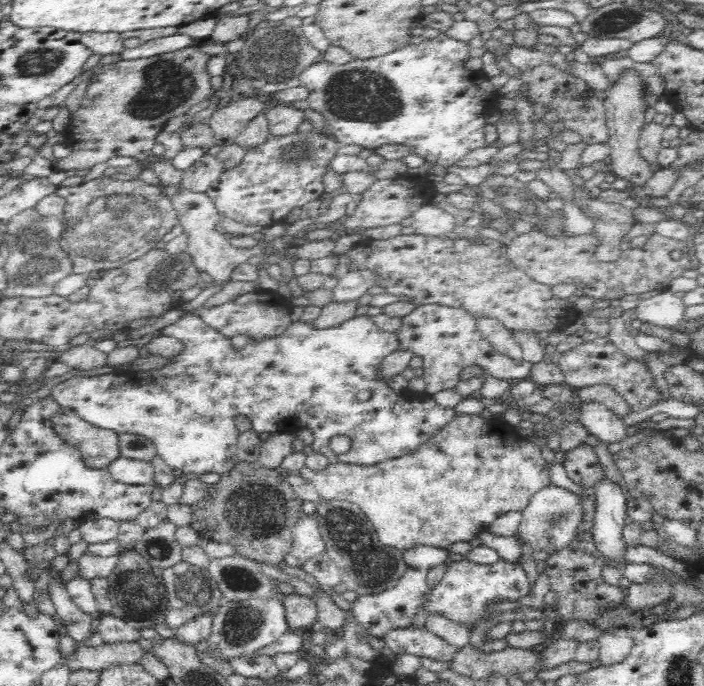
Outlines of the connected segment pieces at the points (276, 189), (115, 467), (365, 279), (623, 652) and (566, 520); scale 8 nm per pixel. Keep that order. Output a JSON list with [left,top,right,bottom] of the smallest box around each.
[[207,131,342,227],[109,455,153,485],[333,270,378,302],[597,626,633,666],[517,483,584,555]]

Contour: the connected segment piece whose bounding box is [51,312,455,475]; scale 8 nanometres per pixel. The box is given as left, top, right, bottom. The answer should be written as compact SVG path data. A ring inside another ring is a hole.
M186 313L176 323L170 324L164 327L160 332L161 334L177 337L184 343L184 348L180 354L172 356L167 359L166 366L160 366L160 368L154 368L154 370L124 370L121 373L110 372L108 374L96 375L96 376L76 376L66 379L64 382L54 385L51 390L52 398L61 406L61 408L67 408L74 410L78 413L78 416L93 424L95 427L102 427L104 430L115 430L120 434L138 434L148 438L154 444L156 448L156 454L164 460L164 462L173 469L182 470L182 472L194 472L194 474L206 474L207 472L216 472L216 474L222 474L226 471L232 470L234 465L239 461L237 459L237 439L239 438L239 432L236 430L236 416L244 416L248 418L252 424L252 429L257 433L296 433L296 430L300 428L309 428L314 434L314 442L311 445L312 450L324 454L328 457L328 462L336 463L357 463L358 465L375 465L379 462L384 462L393 458L401 457L403 454L410 454L418 449L424 442L428 442L432 436L438 434L439 430L442 430L443 426L446 426L450 419L454 418L455 410L452 408L444 408L438 406L431 398L424 398L424 400L408 400L404 396L400 396L388 387L387 383L383 380L378 380L375 376L375 370L377 366L384 360L385 356L388 356L391 352L394 352L399 348L399 342L397 339L397 333L391 333L390 331L384 331L374 324L374 321L370 319L372 316L361 315L351 318L346 322L342 322L340 326L332 326L330 328L320 328L316 330L311 326L311 322L296 321L292 322L288 328L277 337L266 338L266 340L260 340L260 342L250 342L240 350L234 350L230 338L222 336L217 330L210 328L199 315ZM360 390L370 390L370 398L368 400L360 401L356 398L356 394ZM334 436L346 436L350 438L352 443L351 448L345 453L336 455L332 449L329 449L329 443Z

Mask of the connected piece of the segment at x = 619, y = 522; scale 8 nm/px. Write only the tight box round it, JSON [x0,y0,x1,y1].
[593,478,628,568]

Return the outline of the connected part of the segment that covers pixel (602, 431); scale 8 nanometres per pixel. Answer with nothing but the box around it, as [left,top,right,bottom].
[578,402,627,444]

